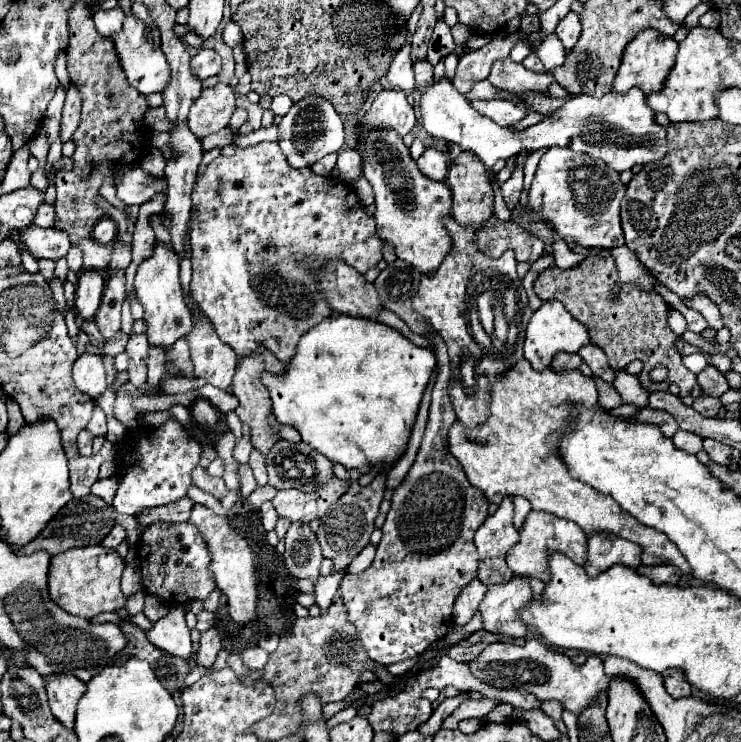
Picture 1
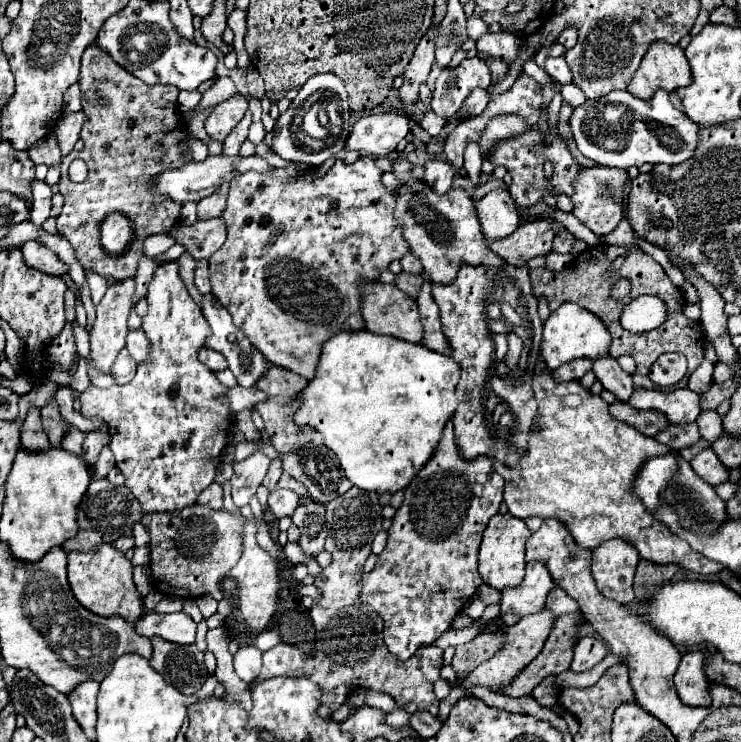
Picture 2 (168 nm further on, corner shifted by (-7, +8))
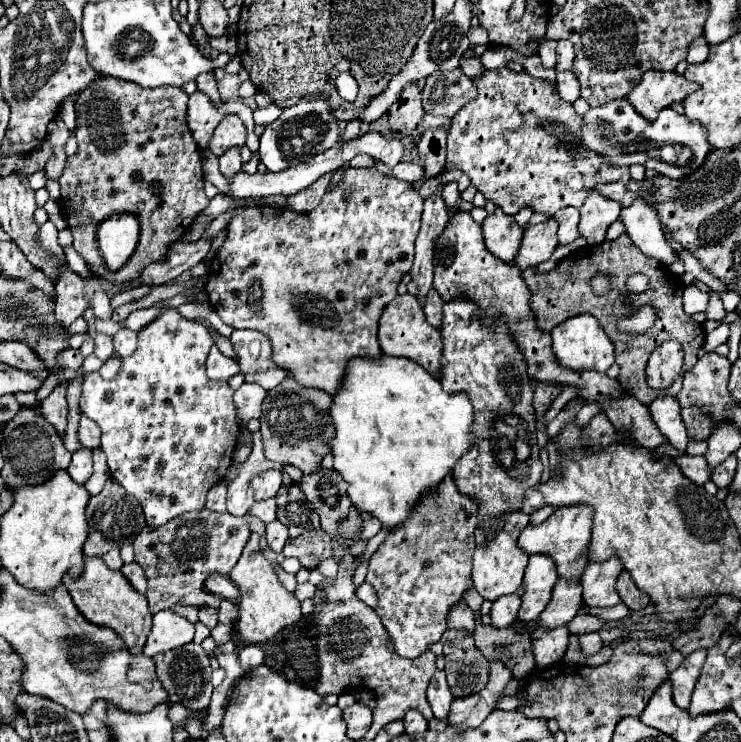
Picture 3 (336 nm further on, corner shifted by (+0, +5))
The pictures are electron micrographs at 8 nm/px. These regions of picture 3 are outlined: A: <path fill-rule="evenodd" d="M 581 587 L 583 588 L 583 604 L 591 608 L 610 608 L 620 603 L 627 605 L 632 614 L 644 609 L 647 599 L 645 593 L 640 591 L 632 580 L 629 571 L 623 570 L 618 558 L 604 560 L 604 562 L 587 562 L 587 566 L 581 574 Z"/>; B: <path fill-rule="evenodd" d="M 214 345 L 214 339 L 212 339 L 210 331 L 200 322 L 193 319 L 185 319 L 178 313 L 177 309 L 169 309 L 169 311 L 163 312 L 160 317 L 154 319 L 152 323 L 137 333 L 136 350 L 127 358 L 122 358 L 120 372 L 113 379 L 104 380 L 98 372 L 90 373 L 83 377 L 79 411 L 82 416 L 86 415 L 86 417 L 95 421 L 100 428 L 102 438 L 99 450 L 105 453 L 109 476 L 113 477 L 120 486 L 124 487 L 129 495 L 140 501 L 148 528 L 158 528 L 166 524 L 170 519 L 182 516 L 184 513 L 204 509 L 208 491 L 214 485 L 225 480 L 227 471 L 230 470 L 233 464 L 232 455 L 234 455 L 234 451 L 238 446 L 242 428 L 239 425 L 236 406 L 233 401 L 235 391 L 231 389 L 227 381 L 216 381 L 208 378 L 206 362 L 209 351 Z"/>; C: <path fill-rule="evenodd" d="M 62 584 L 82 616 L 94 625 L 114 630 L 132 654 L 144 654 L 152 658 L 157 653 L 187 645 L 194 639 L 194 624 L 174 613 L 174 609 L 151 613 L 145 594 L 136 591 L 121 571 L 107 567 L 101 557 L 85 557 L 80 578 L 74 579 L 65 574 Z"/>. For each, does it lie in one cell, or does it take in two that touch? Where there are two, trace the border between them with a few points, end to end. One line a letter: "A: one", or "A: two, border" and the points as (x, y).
A: two, border (623, 570), (616, 577), (615, 583), (621, 602)
B: one
C: two, border (153, 614), (151, 627), (143, 646), (143, 653)

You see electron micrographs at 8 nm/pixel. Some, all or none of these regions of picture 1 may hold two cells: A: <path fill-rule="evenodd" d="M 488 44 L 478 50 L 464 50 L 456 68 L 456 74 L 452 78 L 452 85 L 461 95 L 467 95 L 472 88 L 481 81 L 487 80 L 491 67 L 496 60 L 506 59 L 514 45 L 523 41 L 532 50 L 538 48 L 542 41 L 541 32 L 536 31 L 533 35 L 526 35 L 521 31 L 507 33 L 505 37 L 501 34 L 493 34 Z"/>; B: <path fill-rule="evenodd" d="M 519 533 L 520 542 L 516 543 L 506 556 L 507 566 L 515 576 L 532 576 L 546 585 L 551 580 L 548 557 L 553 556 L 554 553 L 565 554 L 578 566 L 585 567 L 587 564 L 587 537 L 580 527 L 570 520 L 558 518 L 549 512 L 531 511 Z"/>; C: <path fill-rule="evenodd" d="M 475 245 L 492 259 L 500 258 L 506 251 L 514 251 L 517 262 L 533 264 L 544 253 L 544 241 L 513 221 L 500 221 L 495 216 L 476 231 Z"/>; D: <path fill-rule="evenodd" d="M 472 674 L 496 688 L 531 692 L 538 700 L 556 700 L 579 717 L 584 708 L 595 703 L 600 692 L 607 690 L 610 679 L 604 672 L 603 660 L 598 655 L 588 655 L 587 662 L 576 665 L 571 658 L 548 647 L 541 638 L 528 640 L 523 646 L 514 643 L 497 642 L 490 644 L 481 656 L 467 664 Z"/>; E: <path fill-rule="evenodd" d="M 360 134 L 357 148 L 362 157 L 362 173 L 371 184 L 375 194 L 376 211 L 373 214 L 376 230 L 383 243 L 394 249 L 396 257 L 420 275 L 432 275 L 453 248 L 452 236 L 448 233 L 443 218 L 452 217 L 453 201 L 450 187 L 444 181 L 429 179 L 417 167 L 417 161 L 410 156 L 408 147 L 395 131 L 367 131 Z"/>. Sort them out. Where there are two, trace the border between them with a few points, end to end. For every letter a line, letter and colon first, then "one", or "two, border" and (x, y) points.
A: one
B: one
C: one
D: one
E: one

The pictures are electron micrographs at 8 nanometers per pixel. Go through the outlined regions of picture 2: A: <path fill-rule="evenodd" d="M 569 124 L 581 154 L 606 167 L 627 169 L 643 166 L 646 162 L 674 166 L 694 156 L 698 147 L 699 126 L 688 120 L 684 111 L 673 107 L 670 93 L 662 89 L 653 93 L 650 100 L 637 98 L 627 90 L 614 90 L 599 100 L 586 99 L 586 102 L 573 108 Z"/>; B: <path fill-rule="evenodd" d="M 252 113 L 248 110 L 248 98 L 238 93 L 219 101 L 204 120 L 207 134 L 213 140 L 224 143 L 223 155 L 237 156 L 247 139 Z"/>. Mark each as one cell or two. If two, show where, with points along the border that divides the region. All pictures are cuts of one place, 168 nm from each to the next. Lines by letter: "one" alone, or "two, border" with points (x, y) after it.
A: one
B: two, border (247, 109), (242, 118), (226, 135), (224, 142)

